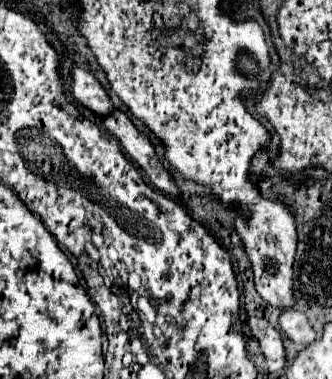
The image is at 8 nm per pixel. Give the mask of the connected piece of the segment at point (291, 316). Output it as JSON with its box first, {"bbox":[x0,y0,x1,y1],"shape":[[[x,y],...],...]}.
{"bbox":[280,310,316,346],"shape":[[[284,310],[280,316],[280,328],[296,344],[308,346],[316,340],[316,332],[310,326],[306,314],[302,314],[298,310]]]}

